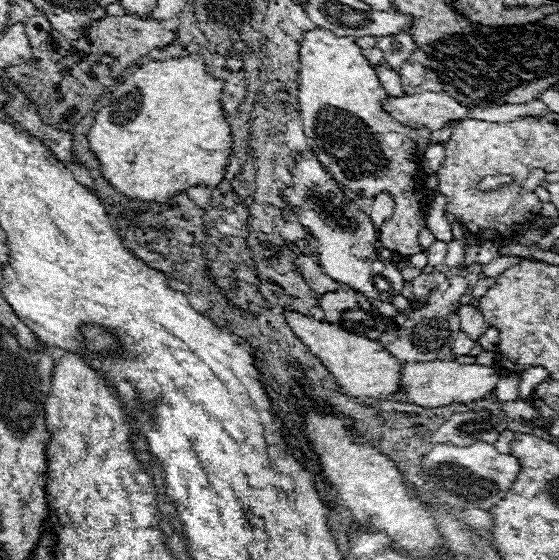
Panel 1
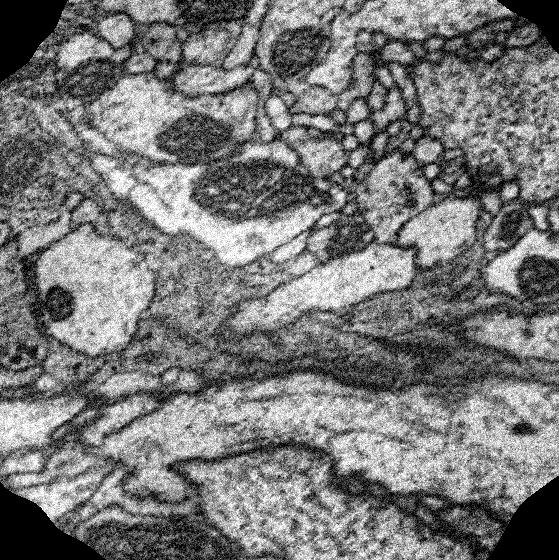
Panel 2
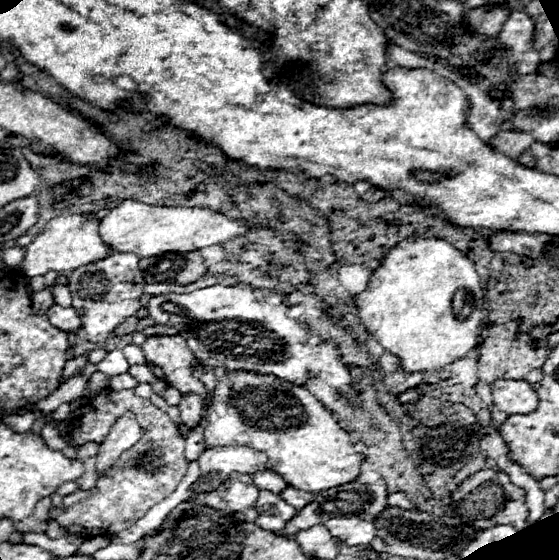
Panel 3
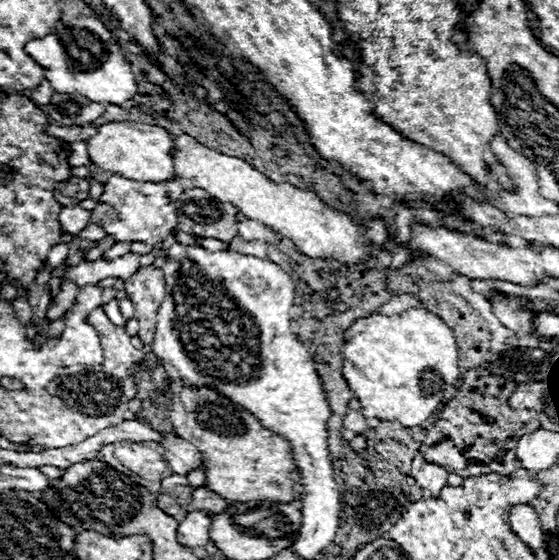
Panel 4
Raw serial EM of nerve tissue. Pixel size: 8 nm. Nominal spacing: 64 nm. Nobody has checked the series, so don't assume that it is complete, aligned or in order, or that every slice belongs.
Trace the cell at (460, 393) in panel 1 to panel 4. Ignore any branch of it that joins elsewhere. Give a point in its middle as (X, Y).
(140, 151)

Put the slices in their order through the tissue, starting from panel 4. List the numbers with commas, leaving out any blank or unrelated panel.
4, 2, 3, 1

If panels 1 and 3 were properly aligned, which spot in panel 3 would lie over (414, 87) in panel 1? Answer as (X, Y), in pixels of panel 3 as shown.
(234, 488)

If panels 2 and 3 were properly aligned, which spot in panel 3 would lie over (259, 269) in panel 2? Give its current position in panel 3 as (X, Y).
(262, 266)

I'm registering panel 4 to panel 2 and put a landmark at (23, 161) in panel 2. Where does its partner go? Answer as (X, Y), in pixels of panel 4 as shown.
(365, 504)

